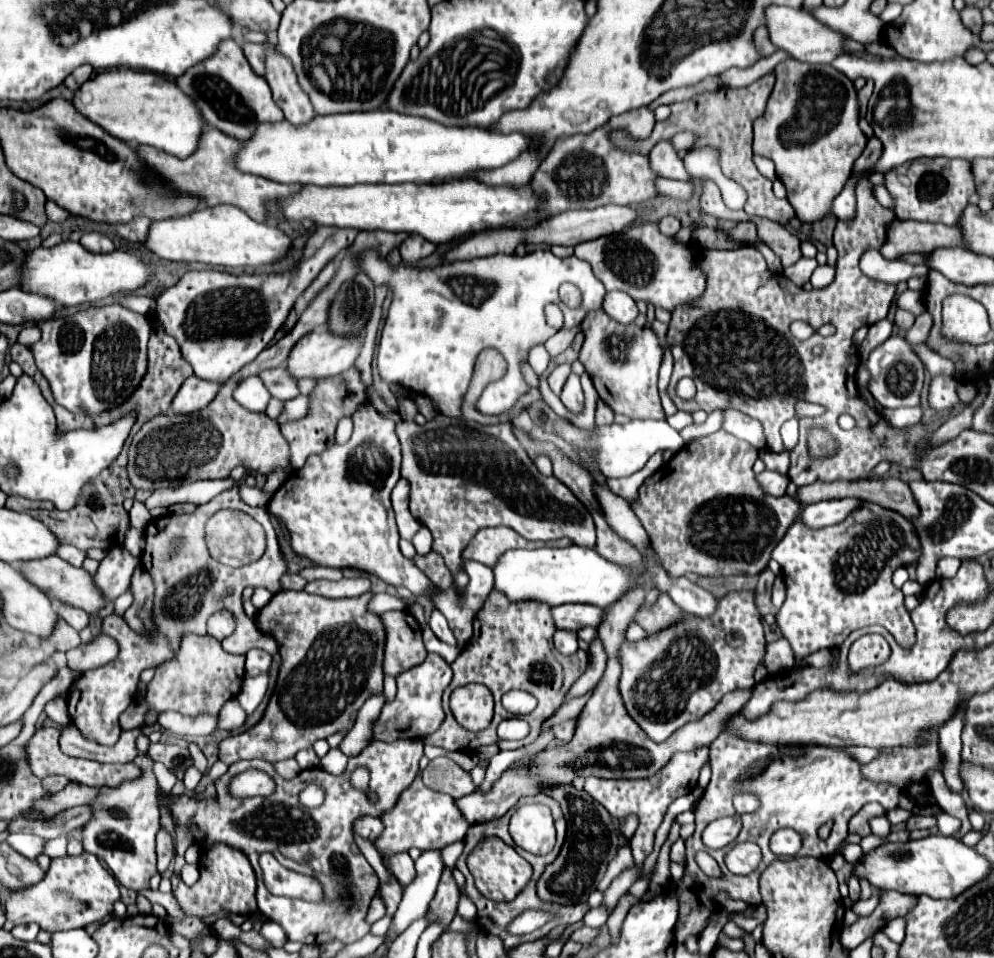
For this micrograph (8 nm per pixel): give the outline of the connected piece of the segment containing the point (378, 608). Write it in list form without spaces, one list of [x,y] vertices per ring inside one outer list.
[[[375,593],[371,599],[369,599],[369,603],[367,603],[367,609],[371,611],[371,613],[375,613],[375,615],[381,615],[381,613],[385,613],[385,611],[391,611],[391,609],[407,609],[409,605],[403,601],[403,599],[399,599],[399,597],[393,597],[393,595],[389,595],[389,593]]]

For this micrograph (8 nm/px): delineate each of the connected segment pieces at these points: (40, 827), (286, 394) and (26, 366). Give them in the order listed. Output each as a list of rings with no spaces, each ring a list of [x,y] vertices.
[[[81,805],[81,807],[73,807],[64,813],[55,817],[51,821],[30,821],[26,819],[17,819],[7,826],[10,833],[26,832],[43,837],[47,840],[54,840],[53,849],[51,849],[51,857],[66,857],[66,847],[69,837],[81,839],[82,829],[93,817],[91,805]]]
[[[285,367],[267,369],[259,377],[263,379],[269,393],[279,401],[289,401],[289,399],[295,399],[299,395],[297,379],[293,379],[293,375],[289,375],[289,371]]]
[[[15,343],[15,345],[9,349],[9,353],[11,353],[11,359],[23,367],[23,373],[25,373],[25,375],[29,373],[29,377],[35,379],[35,383],[39,385],[43,397],[45,397],[45,399],[53,399],[53,397],[51,397],[51,391],[49,391],[49,385],[47,385],[47,381],[45,381],[45,377],[41,375],[41,371],[39,371],[39,369],[35,367],[35,363],[33,363],[31,351],[29,351],[25,345]]]

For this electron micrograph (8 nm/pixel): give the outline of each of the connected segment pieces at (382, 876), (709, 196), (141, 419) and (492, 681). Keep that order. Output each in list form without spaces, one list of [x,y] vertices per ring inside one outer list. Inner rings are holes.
[[[354,832],[354,839],[355,843],[359,847],[359,850],[361,853],[363,853],[368,863],[372,866],[377,874],[379,882],[382,884],[389,882],[389,874],[384,867],[382,858],[374,845],[368,839],[363,839],[356,832]]]
[[[705,181],[705,187],[703,187],[703,193],[701,193],[701,209],[707,213],[707,215],[713,215],[713,217],[723,217],[723,219],[733,219],[735,221],[752,221],[757,227],[757,223],[753,221],[753,217],[748,218],[743,211],[731,211],[725,203],[723,203],[723,197],[721,197],[721,191],[719,187],[713,183],[713,181]]]
[[[149,315],[149,321],[151,321],[151,327],[153,327],[153,333],[151,333],[151,339],[149,339],[149,371],[145,375],[145,383],[141,383],[141,387],[135,390],[135,393],[119,407],[109,409],[109,418],[118,417],[121,418],[131,410],[137,410],[137,419],[135,425],[133,425],[133,433],[141,429],[141,425],[145,423],[145,419],[149,421],[153,415],[157,413],[167,413],[169,411],[169,405],[175,397],[175,393],[179,391],[179,387],[183,385],[183,381],[187,377],[193,375],[191,371],[191,365],[181,357],[181,351],[179,351],[179,345],[175,343],[175,339],[171,335],[167,335],[155,315]]]
[[[493,589],[489,593],[483,607],[475,615],[473,637],[467,641],[467,645],[459,653],[459,657],[451,663],[453,678],[451,685],[445,689],[442,696],[445,721],[439,727],[439,731],[435,731],[435,735],[429,735],[423,743],[439,745],[439,747],[445,747],[449,751],[475,751],[481,745],[495,743],[501,751],[505,751],[505,749],[525,747],[537,739],[539,725],[559,711],[571,685],[575,683],[575,679],[579,679],[585,673],[585,669],[589,665],[587,651],[579,651],[571,657],[563,657],[555,651],[555,647],[553,647],[555,623],[551,617],[551,609],[553,607],[545,607],[545,603],[533,603],[533,601],[509,603],[509,599],[505,599],[505,595],[501,595],[501,591],[497,591],[497,589]],[[469,683],[485,685],[487,689],[491,689],[491,693],[495,697],[495,717],[485,731],[477,731],[477,733],[465,731],[465,727],[461,727],[455,721],[455,717],[449,709],[451,693],[457,687],[469,685]],[[511,689],[529,691],[539,701],[537,709],[533,713],[525,715],[525,721],[531,725],[531,733],[521,741],[501,741],[497,737],[497,725],[503,719],[511,717],[511,713],[505,711],[505,707],[501,705],[501,695],[505,691],[511,691]]]

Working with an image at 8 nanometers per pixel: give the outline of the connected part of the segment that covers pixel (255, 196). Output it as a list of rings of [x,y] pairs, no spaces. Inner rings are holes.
[[[207,125],[205,133],[201,135],[201,147],[187,159],[177,159],[175,155],[169,155],[161,149],[145,147],[145,145],[139,147],[139,155],[145,159],[145,163],[149,167],[157,167],[157,171],[169,183],[173,183],[173,187],[177,187],[177,191],[185,191],[189,195],[205,199],[203,203],[207,207],[221,205],[221,203],[235,205],[235,207],[243,209],[253,221],[263,223],[269,219],[269,211],[265,209],[265,203],[283,201],[289,195],[295,195],[297,191],[301,191],[301,185],[279,185],[275,181],[269,181],[269,179],[263,179],[263,177],[237,169],[235,159],[243,145],[245,145],[243,141],[233,139],[233,137],[225,135],[223,131],[217,131],[217,127]]]

